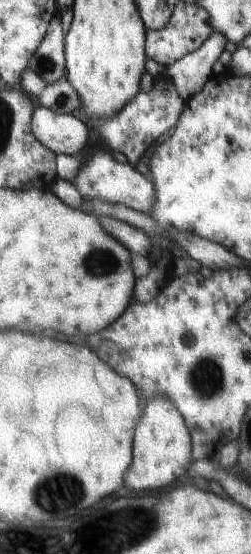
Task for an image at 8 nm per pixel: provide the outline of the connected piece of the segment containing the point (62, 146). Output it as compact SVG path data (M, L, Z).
M43 106L33 112L31 127L37 141L57 155L79 155L89 137L87 127L77 117Z

